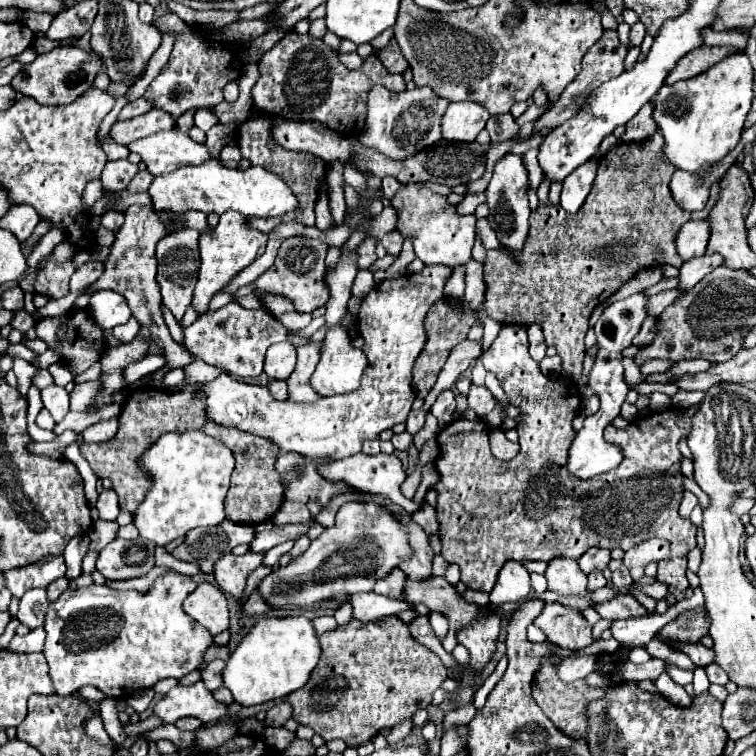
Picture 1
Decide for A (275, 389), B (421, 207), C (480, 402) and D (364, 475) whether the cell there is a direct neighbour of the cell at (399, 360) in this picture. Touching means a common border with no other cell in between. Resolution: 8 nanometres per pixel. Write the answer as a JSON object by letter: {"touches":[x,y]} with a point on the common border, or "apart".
{"A":{"touches":[273,395]},"B":{"touches":[440,263]},"C":"apart","D":{"touches":[344,458]}}

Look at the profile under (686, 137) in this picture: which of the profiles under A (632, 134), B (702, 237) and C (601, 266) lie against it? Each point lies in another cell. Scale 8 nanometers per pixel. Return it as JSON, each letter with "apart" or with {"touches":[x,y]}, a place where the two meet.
{"A":{"touches":[653,116]},"B":"apart","C":{"touches":[661,152]}}

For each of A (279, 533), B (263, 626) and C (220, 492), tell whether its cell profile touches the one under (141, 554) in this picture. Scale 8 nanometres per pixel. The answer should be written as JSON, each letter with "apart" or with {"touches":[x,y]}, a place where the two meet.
{"A":"apart","B":"apart","C":{"touches":[148,539]}}

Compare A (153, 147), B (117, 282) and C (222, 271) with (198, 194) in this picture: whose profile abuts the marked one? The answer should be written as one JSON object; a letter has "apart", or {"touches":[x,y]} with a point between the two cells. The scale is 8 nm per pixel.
{"A":{"touches":[182,165]},"B":{"touches":[157,215]},"C":{"touches":[233,211]}}

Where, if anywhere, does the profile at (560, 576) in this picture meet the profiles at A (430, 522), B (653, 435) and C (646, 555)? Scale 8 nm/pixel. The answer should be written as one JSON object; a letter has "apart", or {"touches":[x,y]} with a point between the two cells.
{"A":"apart","B":{"touches":[564,556]},"C":"apart"}

